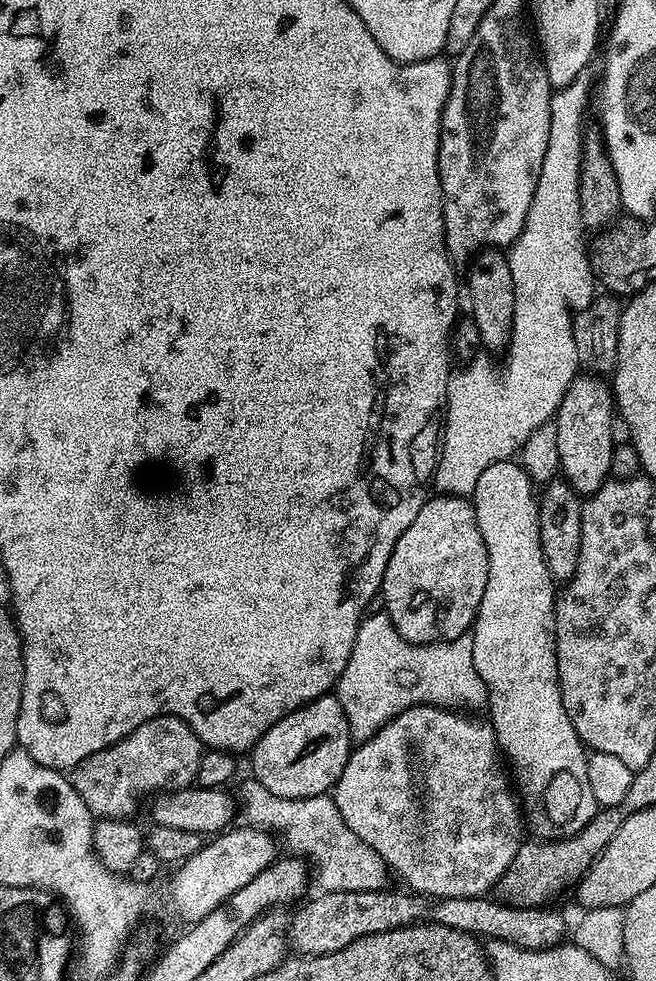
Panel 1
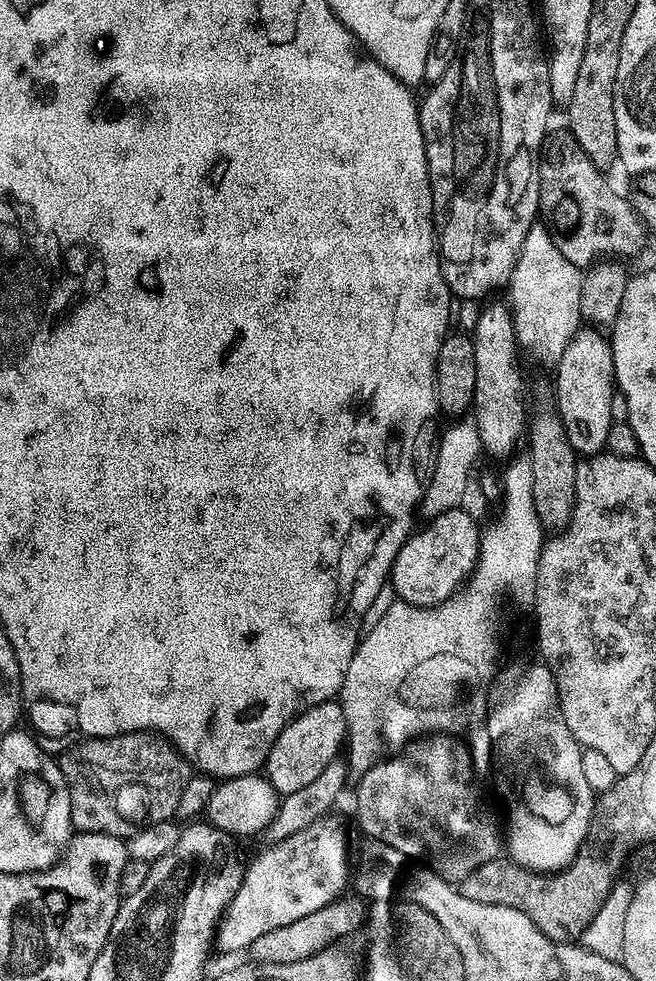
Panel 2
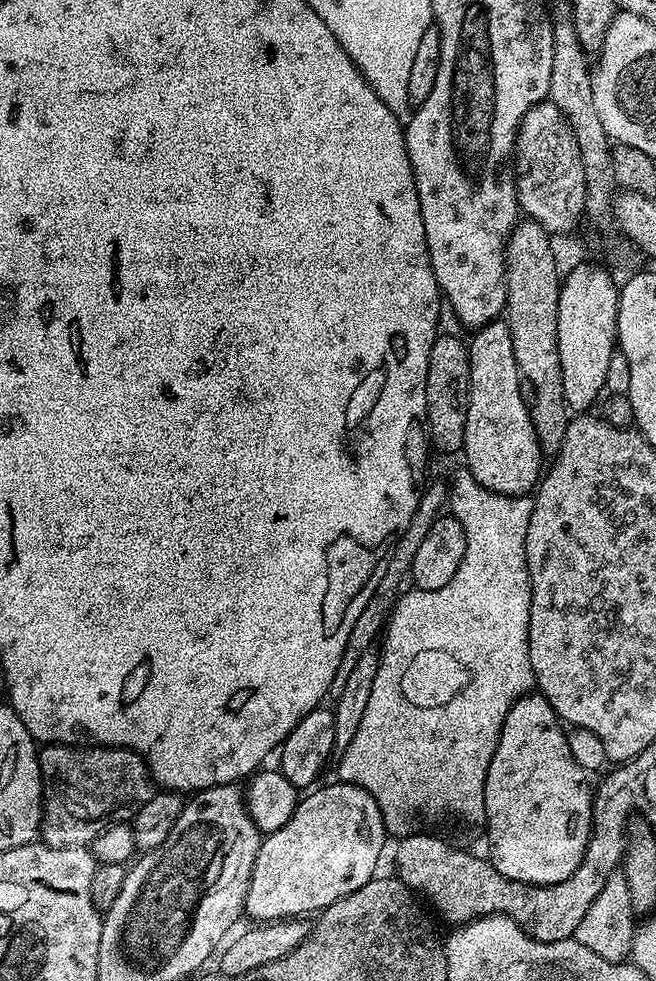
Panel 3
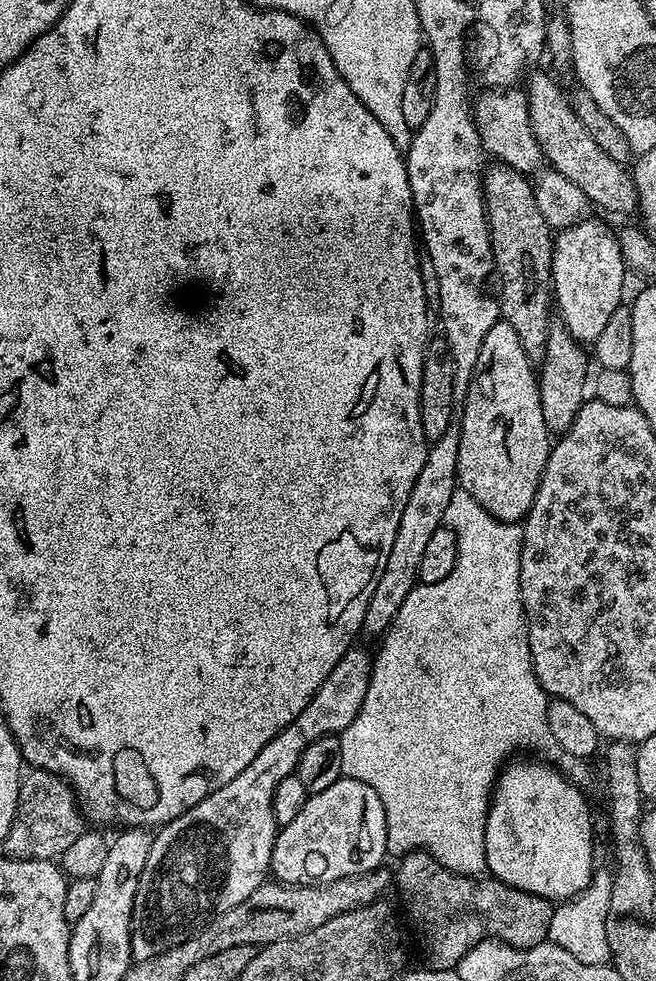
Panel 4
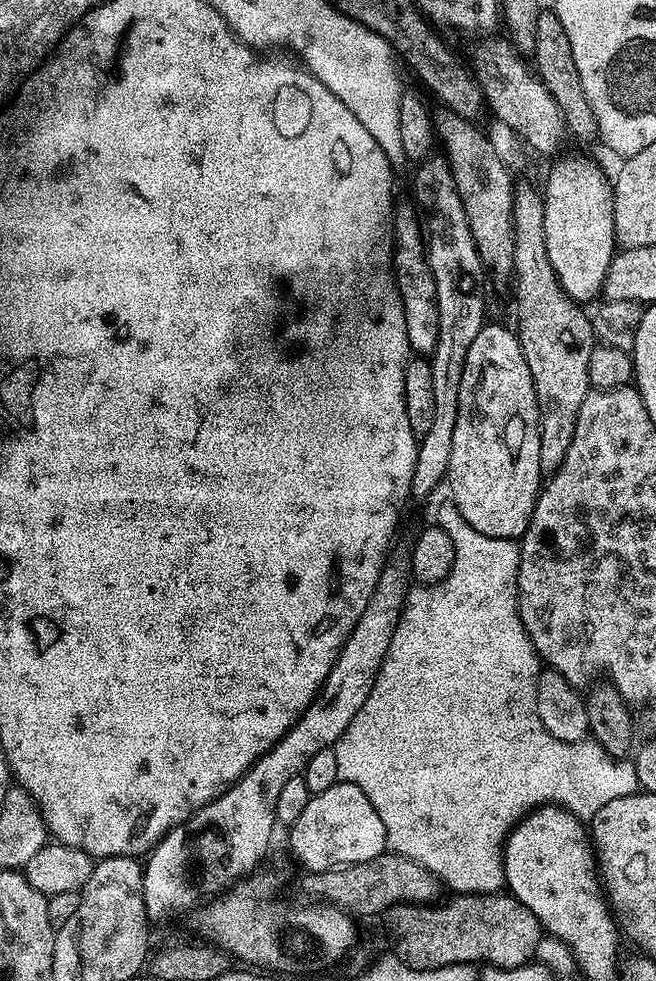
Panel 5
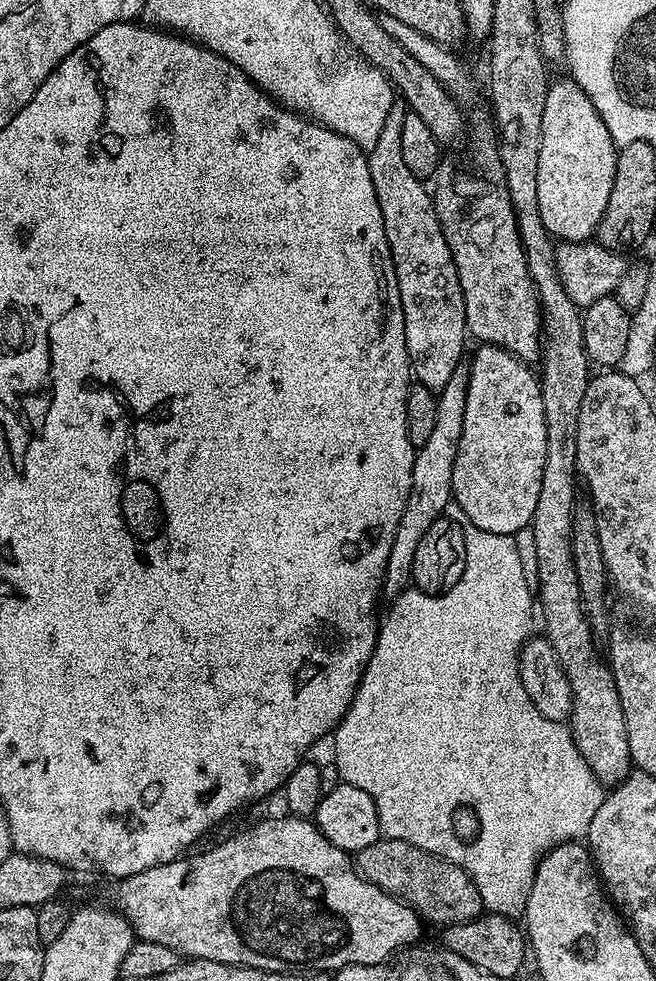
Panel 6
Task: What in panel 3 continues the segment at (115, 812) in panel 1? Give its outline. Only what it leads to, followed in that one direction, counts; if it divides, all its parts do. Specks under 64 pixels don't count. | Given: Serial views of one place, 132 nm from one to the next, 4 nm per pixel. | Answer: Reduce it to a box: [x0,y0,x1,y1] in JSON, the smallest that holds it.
[39,744,154,848]

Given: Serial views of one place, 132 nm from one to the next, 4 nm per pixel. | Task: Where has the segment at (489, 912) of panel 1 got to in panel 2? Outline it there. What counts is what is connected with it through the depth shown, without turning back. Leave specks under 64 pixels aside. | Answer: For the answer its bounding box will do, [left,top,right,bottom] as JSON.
[246,898,366,964]

